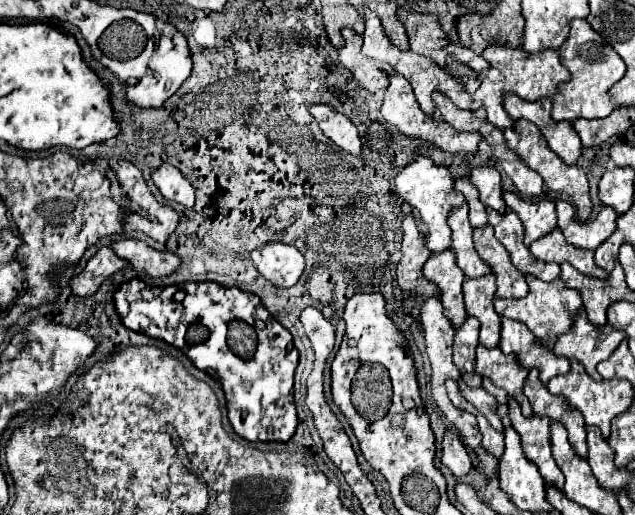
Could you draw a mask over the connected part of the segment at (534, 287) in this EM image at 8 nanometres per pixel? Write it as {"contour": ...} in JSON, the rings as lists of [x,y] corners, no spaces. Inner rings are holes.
{"contour":[[[527,275],[527,285],[529,285],[529,293],[523,299],[499,299],[499,297],[495,297],[493,299],[495,311],[507,319],[517,319],[517,321],[525,323],[541,343],[545,343],[547,347],[553,349],[557,335],[571,329],[575,311],[581,307],[581,295],[579,295],[579,291],[573,291],[571,287],[567,287],[561,281],[561,277],[545,283],[541,279],[535,279],[533,275]]]}

